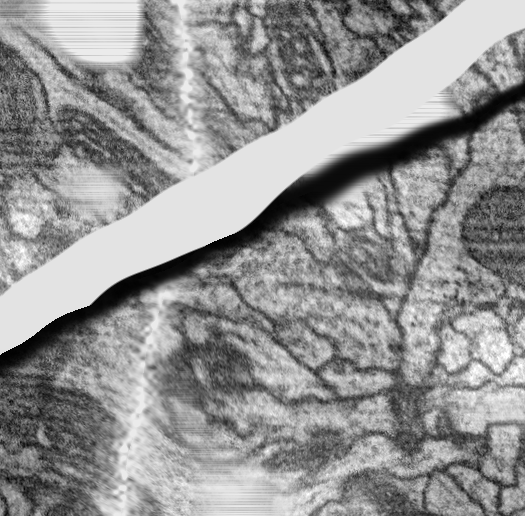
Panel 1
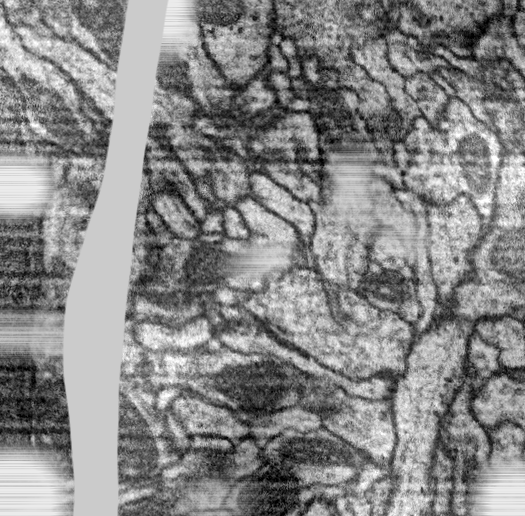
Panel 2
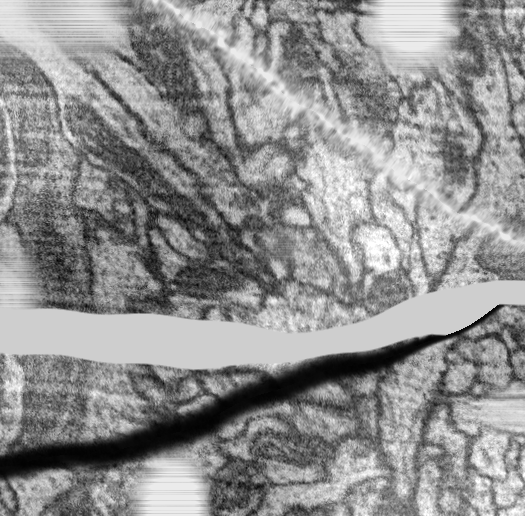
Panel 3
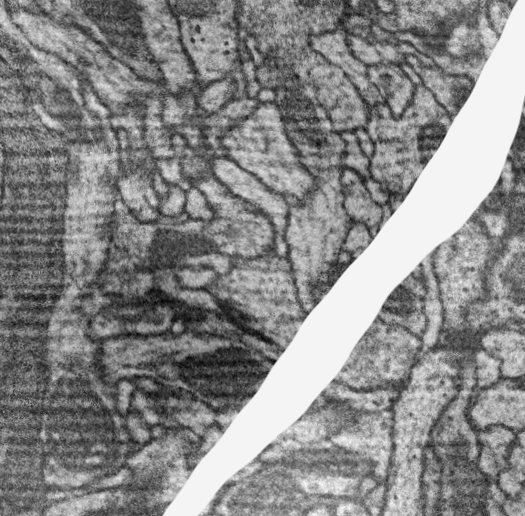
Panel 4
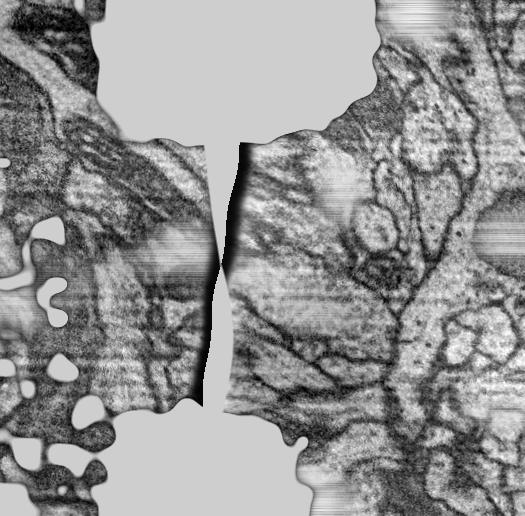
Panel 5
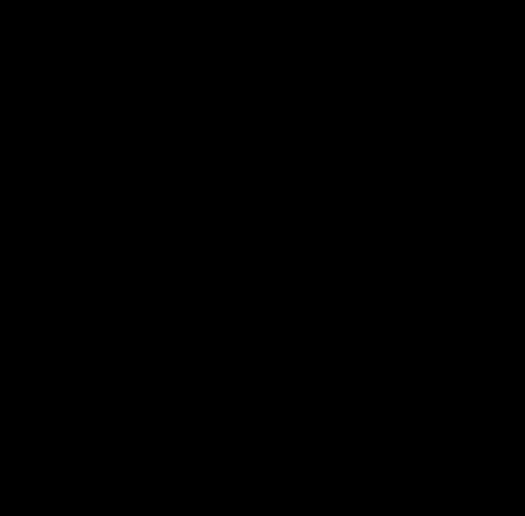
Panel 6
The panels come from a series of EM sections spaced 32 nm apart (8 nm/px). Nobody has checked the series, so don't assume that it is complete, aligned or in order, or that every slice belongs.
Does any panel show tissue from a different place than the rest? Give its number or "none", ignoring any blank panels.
none

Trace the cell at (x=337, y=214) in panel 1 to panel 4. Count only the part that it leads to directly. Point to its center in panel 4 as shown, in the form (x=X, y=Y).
(x=358, y=241)

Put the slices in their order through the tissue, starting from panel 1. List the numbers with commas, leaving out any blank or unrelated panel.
1, 5, 3, 2, 4

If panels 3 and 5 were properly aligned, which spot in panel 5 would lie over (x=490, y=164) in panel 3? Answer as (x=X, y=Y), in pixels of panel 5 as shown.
(x=488, y=143)

